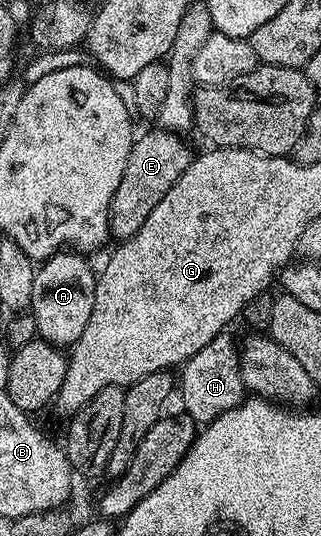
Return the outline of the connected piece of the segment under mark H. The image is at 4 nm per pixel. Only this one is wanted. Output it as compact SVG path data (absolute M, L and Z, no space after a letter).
M220 334L213 338L213 342L208 342L189 358L187 363L182 365L180 375L177 380L178 395L183 395L182 411L195 420L196 425L206 426L213 423L218 416L233 410L245 399L245 389L243 379L239 373L239 348L237 340L228 334Z

